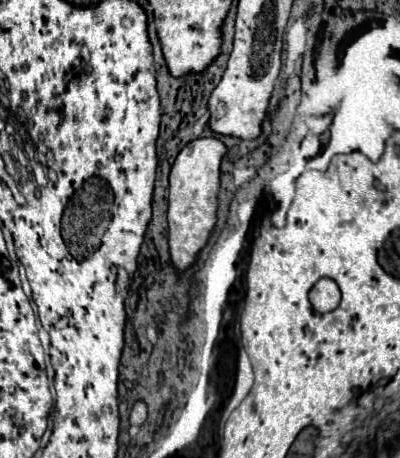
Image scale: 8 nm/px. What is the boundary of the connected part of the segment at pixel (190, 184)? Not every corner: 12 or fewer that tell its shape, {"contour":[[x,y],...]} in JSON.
{"contour":[[197,138],[169,172],[169,248],[195,262],[217,220],[225,144]]}

